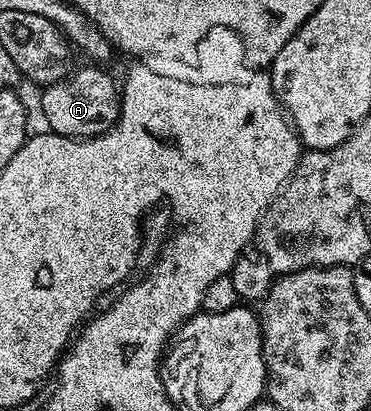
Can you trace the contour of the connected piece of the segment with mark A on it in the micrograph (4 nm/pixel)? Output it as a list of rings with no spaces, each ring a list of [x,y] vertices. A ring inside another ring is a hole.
[[[85,64],[81,70],[73,69],[67,77],[43,87],[44,95],[40,98],[40,110],[44,113],[44,122],[53,134],[61,134],[64,138],[97,138],[116,124],[120,115],[121,87],[107,74],[107,69],[96,64]]]

